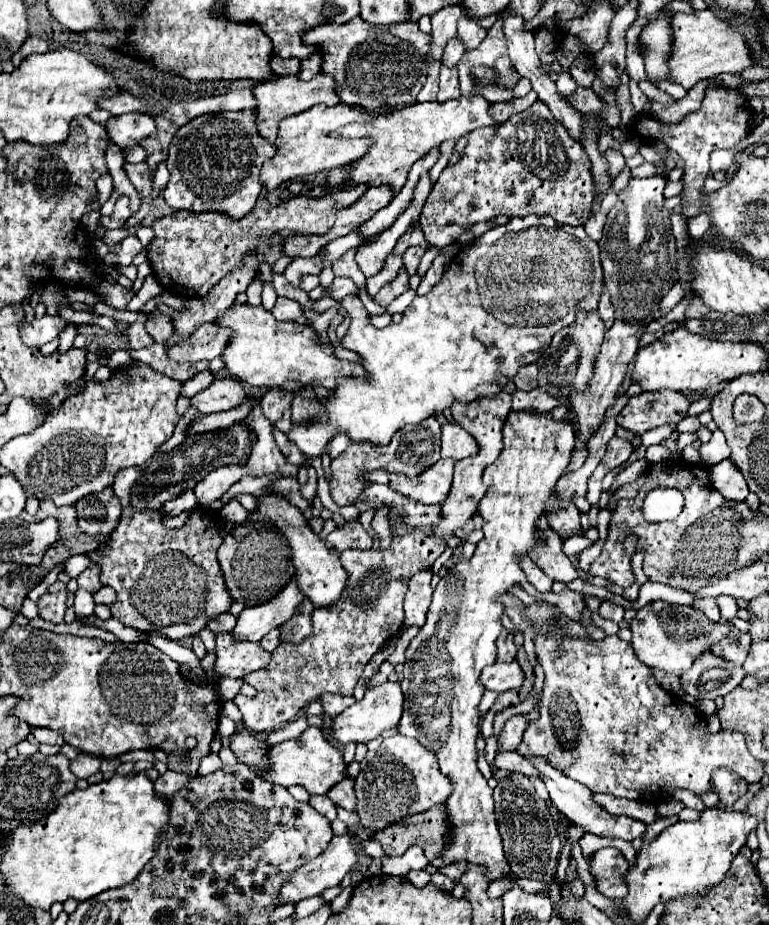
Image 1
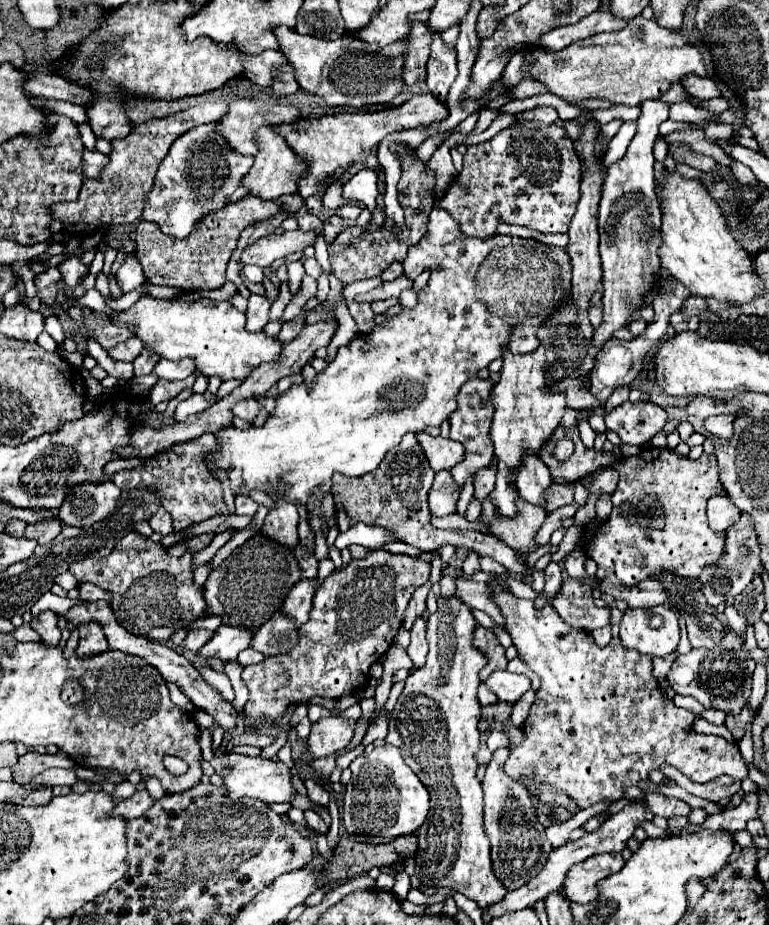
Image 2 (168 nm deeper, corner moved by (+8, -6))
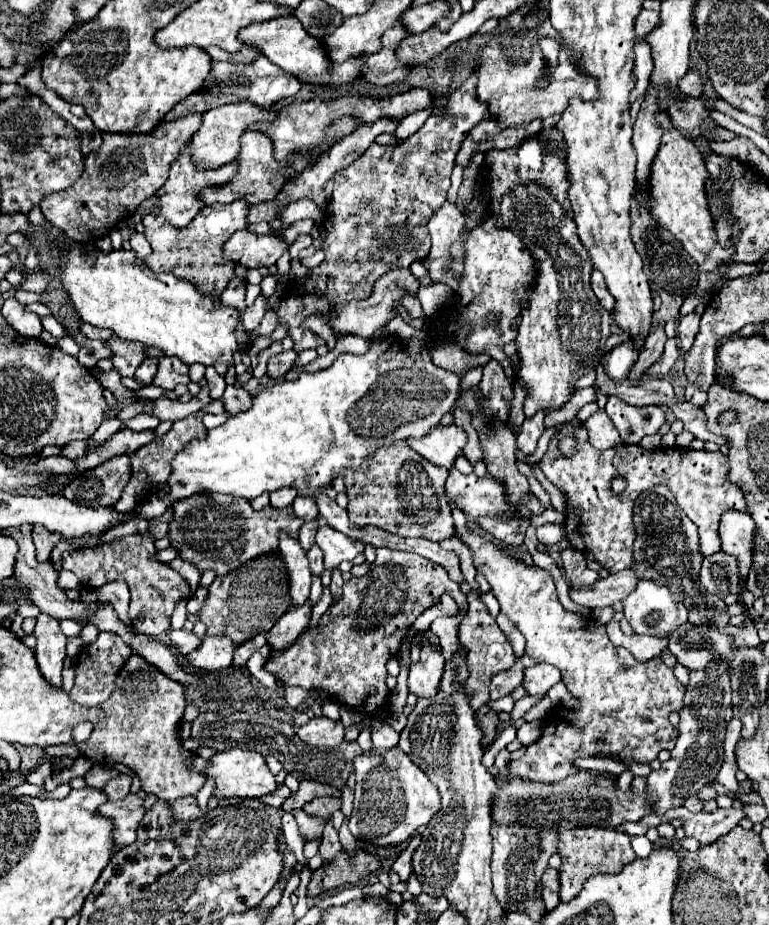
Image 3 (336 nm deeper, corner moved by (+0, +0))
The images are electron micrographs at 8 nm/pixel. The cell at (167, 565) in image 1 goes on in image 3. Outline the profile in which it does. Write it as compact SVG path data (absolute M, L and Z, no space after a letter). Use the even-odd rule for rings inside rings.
M143 534L125 536L119 540L113 540L111 544L103 544L95 550L67 550L63 552L63 570L71 570L79 582L91 590L101 588L107 582L123 580L131 590L131 608L129 616L133 620L133 628L139 634L147 636L159 636L169 630L169 618L175 610L175 604L181 598L189 596L189 586L185 580L169 568L169 564L161 564L151 558L155 554L153 540Z

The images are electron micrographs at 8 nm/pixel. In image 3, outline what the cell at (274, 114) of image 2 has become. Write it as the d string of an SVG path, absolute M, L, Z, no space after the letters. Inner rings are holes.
M251 102L227 104L203 112L203 124L191 140L191 162L197 166L197 170L213 170L227 162L233 162L239 150L239 138L247 130L247 126L255 122L269 122L271 118L275 118L273 110L261 110Z

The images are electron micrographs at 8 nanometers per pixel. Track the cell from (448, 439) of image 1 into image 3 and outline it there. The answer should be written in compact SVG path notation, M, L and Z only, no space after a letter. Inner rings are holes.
M455 424L435 426L423 438L407 438L407 444L411 446L411 450L421 454L431 464L443 466L443 468L453 466L457 454L465 446L465 442L467 442L467 434Z

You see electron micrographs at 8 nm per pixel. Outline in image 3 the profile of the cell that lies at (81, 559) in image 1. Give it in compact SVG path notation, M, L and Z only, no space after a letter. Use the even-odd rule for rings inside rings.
M67 570L59 572L59 580L57 582L59 582L61 590L75 590L75 588L79 588L79 578L73 572L67 572Z

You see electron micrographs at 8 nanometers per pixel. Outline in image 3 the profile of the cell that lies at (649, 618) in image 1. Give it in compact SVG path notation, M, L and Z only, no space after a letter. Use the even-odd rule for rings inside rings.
M639 580L635 592L631 592L623 600L623 614L635 634L649 634L649 636L669 636L681 624L687 622L687 608L675 600L671 590L665 584L655 580Z

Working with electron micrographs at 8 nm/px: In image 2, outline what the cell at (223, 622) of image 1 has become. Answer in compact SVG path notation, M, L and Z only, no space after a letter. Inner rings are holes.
M201 628L189 630L189 632L187 632L187 638L185 638L185 642L183 642L183 646L185 646L187 650L191 650L191 652L197 652L211 636L213 636L211 630L201 630Z

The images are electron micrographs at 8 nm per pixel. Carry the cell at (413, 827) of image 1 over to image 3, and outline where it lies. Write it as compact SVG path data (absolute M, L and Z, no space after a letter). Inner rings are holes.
M359 850L355 856L341 852L329 866L323 866L321 870L315 870L311 874L311 882L307 886L309 896L317 896L323 892L331 892L343 884L359 884L369 874L377 872L381 862L363 850Z

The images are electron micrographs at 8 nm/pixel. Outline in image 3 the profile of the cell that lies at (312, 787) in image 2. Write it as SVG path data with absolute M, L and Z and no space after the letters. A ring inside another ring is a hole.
M303 780L299 784L299 790L297 792L291 792L291 796L283 802L283 808L287 812L291 812L293 808L301 808L305 806L307 802L311 802L313 798L319 798L319 796L333 796L335 792L329 790L329 786L325 784L319 784L319 782L313 782L313 780Z

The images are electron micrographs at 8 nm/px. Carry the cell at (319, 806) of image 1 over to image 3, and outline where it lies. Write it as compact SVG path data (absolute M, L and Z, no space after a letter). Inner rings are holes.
M329 822L329 824L325 826L323 840L321 840L321 846L319 846L319 854L321 854L321 858L323 858L323 864L331 864L339 850L341 850L341 842L339 842L339 838L337 838L337 830L335 830L333 824Z

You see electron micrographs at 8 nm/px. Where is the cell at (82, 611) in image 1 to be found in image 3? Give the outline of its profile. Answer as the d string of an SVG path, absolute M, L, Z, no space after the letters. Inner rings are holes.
M101 632L97 642L83 646L83 650L75 656L75 686L69 692L69 698L81 706L103 704L115 690L115 680L131 654L131 646L125 644L115 632Z

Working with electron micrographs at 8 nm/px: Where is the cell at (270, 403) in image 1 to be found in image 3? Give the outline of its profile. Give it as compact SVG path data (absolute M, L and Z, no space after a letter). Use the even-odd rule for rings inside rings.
M227 386L225 394L221 398L225 412L229 414L237 414L237 412L245 412L251 406L251 396L247 394L247 390L237 388L237 386Z

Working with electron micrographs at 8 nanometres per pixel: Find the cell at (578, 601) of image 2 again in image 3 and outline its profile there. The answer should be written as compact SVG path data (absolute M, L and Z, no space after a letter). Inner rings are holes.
M575 548L561 550L561 568L565 568L565 578L573 588L593 586L597 582L597 572L587 568L587 558L583 552L577 552Z

